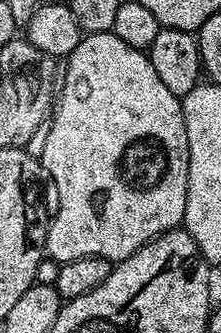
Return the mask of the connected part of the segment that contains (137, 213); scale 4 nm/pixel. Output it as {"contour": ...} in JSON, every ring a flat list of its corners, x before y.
{"contour":[[111,31,85,35,78,42,76,49,66,58,66,64,68,69,65,72,63,69,62,83,58,88,58,103,50,116,50,134,47,135,46,148,38,159,43,171,44,168,48,171,48,176,56,187,56,213,51,213,48,221,44,250,47,259,54,260,59,265,74,262,74,258,91,256,119,262,130,258,130,254,134,254,143,244,149,244,155,236,161,236,163,232,171,232,172,229,179,228,184,223,186,186,190,178,190,142,186,142,184,105,181,97,170,94,169,88,162,83,162,78,158,78,147,55,139,48,126,46,126,42,122,42,122,38,118,38]]}

